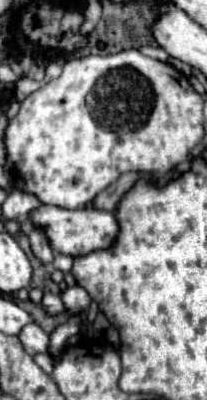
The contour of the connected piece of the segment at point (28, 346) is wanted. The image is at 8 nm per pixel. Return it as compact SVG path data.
M23 329L19 333L19 339L29 355L45 353L47 351L47 333L43 329Z

